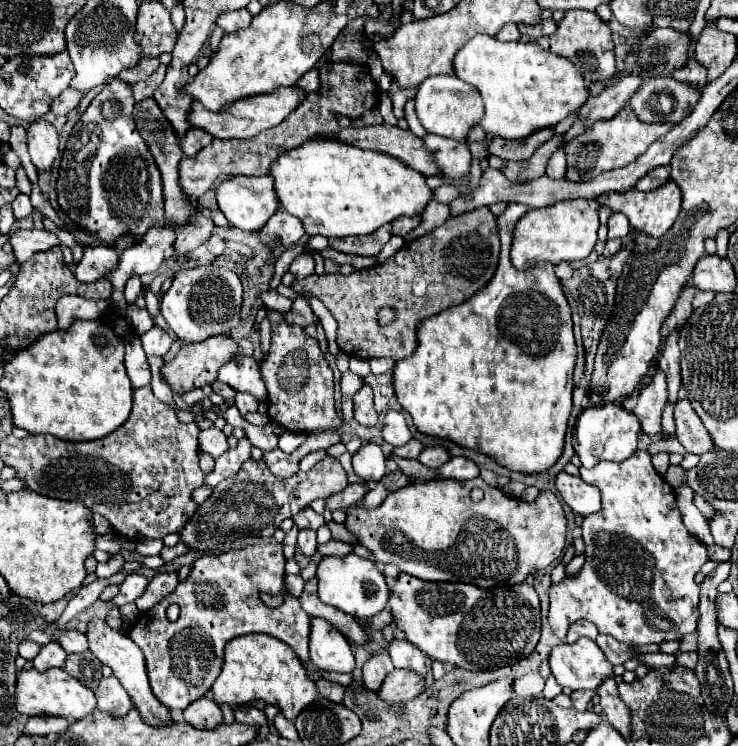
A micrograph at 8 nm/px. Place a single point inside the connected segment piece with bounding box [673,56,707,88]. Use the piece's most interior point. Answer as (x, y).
(694, 75)

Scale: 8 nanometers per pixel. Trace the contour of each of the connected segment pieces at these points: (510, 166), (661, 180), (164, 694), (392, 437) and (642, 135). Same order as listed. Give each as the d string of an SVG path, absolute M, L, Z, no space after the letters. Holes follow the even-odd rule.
M553 136L553 138L547 140L543 146L539 146L529 160L523 160L523 162L507 162L507 164L505 164L505 170L503 170L505 178L507 178L509 182L521 184L521 182L535 180L535 178L543 176L543 174L545 174L547 160L549 160L551 154L559 148L559 144L561 144L561 136Z
M659 166L659 168L653 168L647 176L643 176L643 180L639 180L639 184L635 188L643 190L643 192L649 192L649 190L655 190L655 188L663 186L667 180L669 180L667 166Z
M259 544L259 546L245 546L239 550L225 552L221 556L201 556L197 562L193 562L191 572L185 582L181 582L175 592L171 592L167 598L163 598L155 608L143 612L137 622L129 630L129 638L143 650L147 658L147 672L151 680L153 694L159 702L163 702L171 710L183 710L193 700L205 696L205 692L213 686L215 678L221 672L223 664L223 646L237 636L263 632L273 638L279 638L281 642L289 644L291 650L297 654L297 658L307 664L309 652L307 652L307 640L309 640L309 616L301 608L301 604L287 596L285 602L269 610L263 602L259 602L259 592L267 594L281 594L283 590L283 578L285 578L285 556L281 544ZM169 604L179 604L181 616L177 622L169 622L165 616L165 610Z
M389 410L383 418L383 440L391 446L405 446L411 440L405 416L401 412Z
M623 108L617 116L605 122L597 122L591 128L587 128L581 136L567 142L567 174L565 178L571 182L585 182L591 180L597 172L607 172L613 168L623 168L631 164L639 154L643 154L657 138L661 138L665 132L671 130L671 124L643 124L637 120L637 116L631 112L631 108Z

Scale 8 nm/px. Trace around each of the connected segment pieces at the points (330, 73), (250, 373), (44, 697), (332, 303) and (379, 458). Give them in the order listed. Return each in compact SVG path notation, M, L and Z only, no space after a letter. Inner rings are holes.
M327 62L321 70L321 90L317 94L309 94L303 104L279 126L259 134L257 138L249 140L219 140L215 138L199 156L195 158L183 158L179 162L179 186L187 200L195 202L201 198L219 176L263 176L271 170L271 164L283 154L299 144L307 142L309 138L321 134L321 132L335 132L337 122L335 114L347 114L353 120L357 120L363 112L371 110L377 104L377 86L375 80L369 74L367 66L353 64L353 62Z
M237 354L233 360L219 368L217 378L237 392L251 392L253 396L257 396L259 402L267 398L267 388L259 372L259 362L253 356Z
M33 668L17 672L17 700L15 700L15 706L17 706L19 712L23 712L27 716L47 714L47 716L63 716L67 720L85 718L85 716L93 714L93 710L97 708L93 690L85 688L79 680L69 676L61 668L51 668L47 672L35 672Z
M479 208L473 212L467 212L463 216L447 218L447 222L429 234L407 242L393 258L389 258L383 264L377 264L367 270L355 270L349 276L343 276L339 272L335 274L313 274L303 280L293 282L293 290L301 296L301 292L311 292L317 296L327 310L333 314L337 320L337 346L347 352L349 356L361 358L361 360L371 360L371 358L393 358L403 360L409 358L415 348L417 348L417 328L419 324L429 318L439 314L441 310L461 304L469 300L473 294L477 294L481 288L487 286L487 282L493 278L495 268L499 262L499 234L497 234L497 222L495 216L491 214L489 208ZM381 308L393 308L395 310L395 320L387 326L379 324L379 310Z
M363 444L357 454L353 454L353 470L365 482L379 482L387 468L385 468L385 454L377 444Z

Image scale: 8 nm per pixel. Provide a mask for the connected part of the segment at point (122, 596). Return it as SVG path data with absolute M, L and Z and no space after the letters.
M127 574L125 582L119 588L121 590L113 600L117 606L123 606L127 602L135 602L143 594L143 590L147 588L147 578L141 574Z

